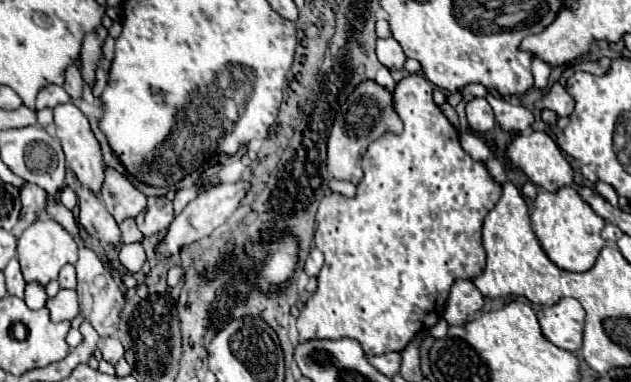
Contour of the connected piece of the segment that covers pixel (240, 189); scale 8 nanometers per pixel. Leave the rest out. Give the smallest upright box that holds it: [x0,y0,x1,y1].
[155,182,249,258]

